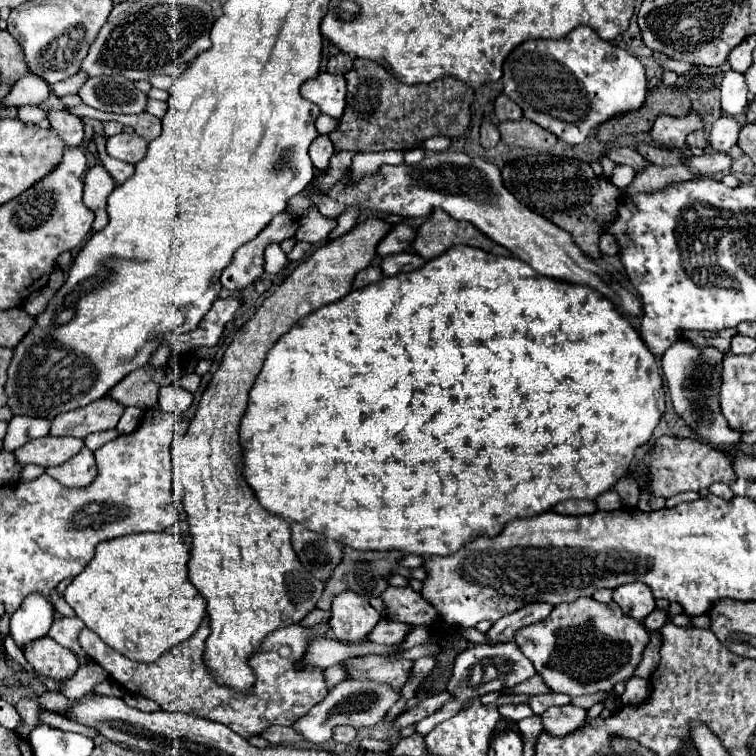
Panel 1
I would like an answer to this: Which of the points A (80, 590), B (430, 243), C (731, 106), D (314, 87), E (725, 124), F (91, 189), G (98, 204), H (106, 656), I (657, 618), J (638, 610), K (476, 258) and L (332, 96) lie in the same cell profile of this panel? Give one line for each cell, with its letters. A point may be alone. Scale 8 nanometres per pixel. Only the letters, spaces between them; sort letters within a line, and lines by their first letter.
A
B
C
D L
E
F G
H
I
J
K

